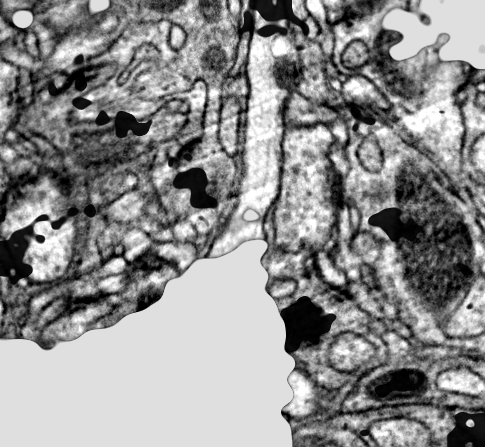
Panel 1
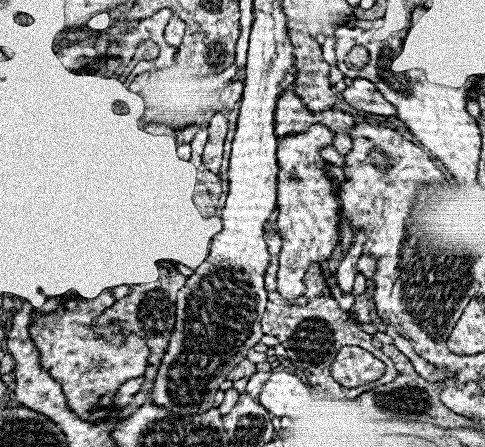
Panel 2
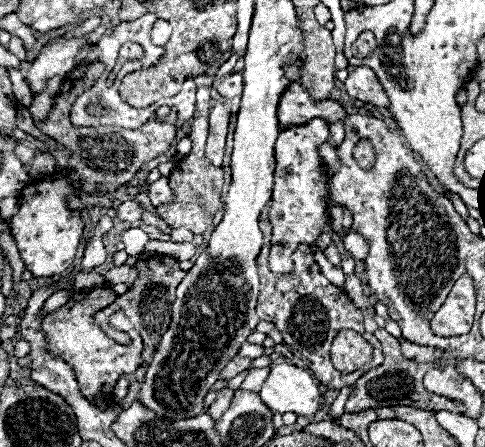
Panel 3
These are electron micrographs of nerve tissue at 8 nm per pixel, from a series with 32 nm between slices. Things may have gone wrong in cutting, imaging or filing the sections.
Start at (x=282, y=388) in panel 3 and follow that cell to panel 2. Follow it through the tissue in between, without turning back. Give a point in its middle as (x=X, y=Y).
(x=282, y=394)

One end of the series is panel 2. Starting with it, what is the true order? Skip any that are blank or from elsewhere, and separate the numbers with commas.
2, 3, 1

